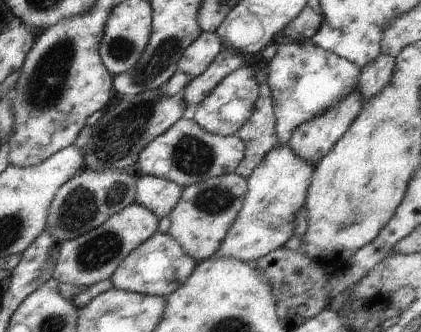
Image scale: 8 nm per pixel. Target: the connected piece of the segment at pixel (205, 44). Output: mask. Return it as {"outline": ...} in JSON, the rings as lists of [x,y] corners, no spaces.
{"outline":[[[212,32],[201,34],[181,53],[178,71],[190,77],[198,77],[215,60],[224,47],[221,39]]]}

